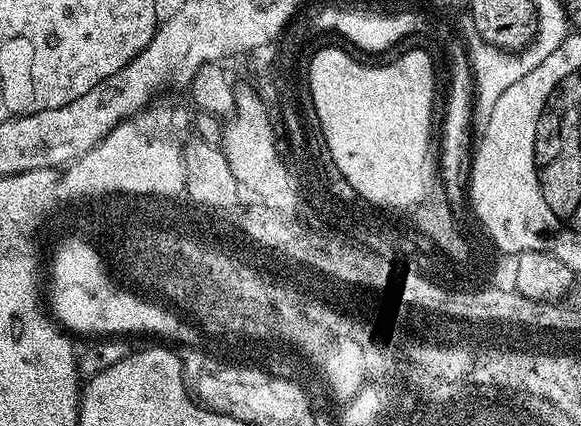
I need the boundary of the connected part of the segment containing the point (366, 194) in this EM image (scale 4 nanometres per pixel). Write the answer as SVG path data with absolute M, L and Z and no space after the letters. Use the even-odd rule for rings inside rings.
M323 48L319 52L314 51L312 55L309 56L311 61L313 61L313 92L315 94L315 106L313 108L321 108L321 121L323 121L323 130L330 135L330 145L331 151L333 151L333 156L337 156L337 163L345 168L345 176L347 182L351 182L355 185L355 190L360 190L363 194L363 198L368 200L377 200L378 206L411 206L418 198L423 198L425 193L425 188L429 188L429 183L431 183L431 166L435 163L435 152L433 156L433 91L437 88L437 80L433 77L433 60L425 52L405 52L401 57L398 58L394 64L381 64L378 68L372 68L371 65L365 64L362 68L357 68L357 60L353 56L348 56L347 53L342 52L339 48Z

